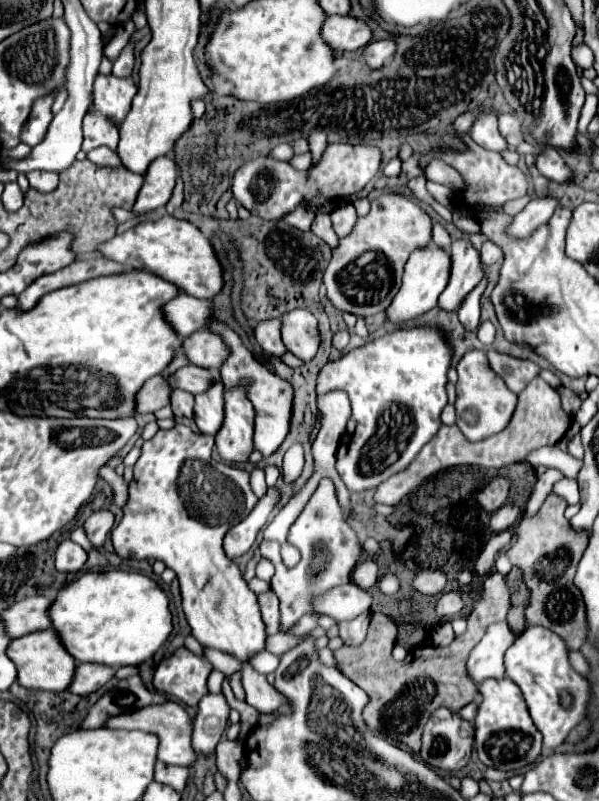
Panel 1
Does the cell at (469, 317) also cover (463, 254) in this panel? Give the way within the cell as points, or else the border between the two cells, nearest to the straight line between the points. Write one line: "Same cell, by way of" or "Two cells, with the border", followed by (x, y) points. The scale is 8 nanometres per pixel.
Two cells, with the border (456, 310), (459, 308), (463, 297), (469, 291), (472, 291), (485, 275)

